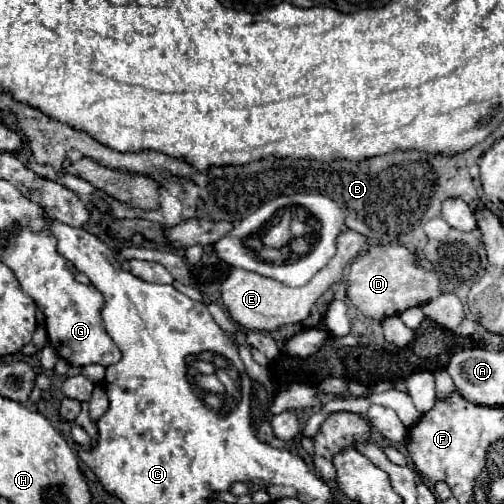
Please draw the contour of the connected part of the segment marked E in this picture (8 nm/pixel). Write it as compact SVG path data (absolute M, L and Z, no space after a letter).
M345 229L337 237L337 253L335 253L335 257L307 285L297 287L297 289L289 289L287 285L283 285L283 283L275 281L275 279L263 277L259 273L253 273L253 271L231 269L229 275L227 275L227 279L221 283L221 299L223 299L223 305L229 309L229 315L239 325L243 325L249 331L277 331L283 325L301 323L301 321L305 321L309 317L311 307L315 305L315 301L331 285L343 281L341 271L345 269L345 265L349 265L359 255L359 251L365 247L365 241L367 241L367 237L363 237L359 233L351 233L351 231Z

